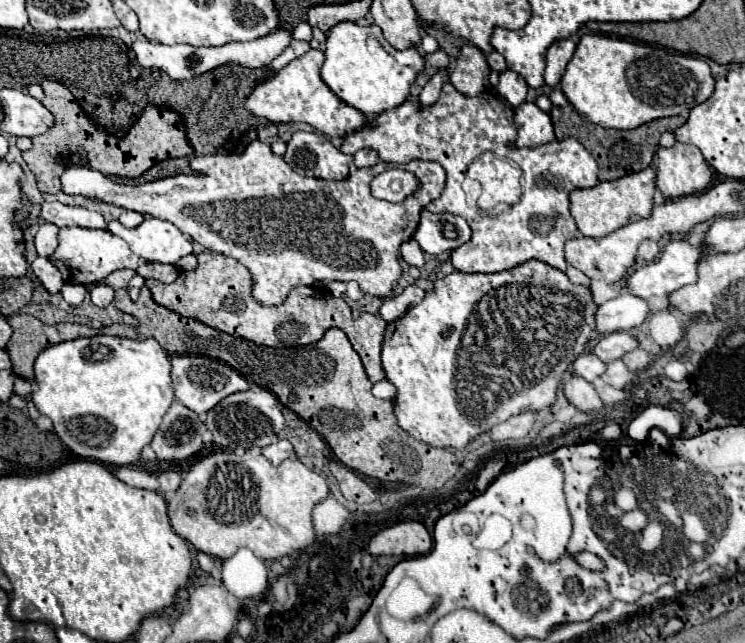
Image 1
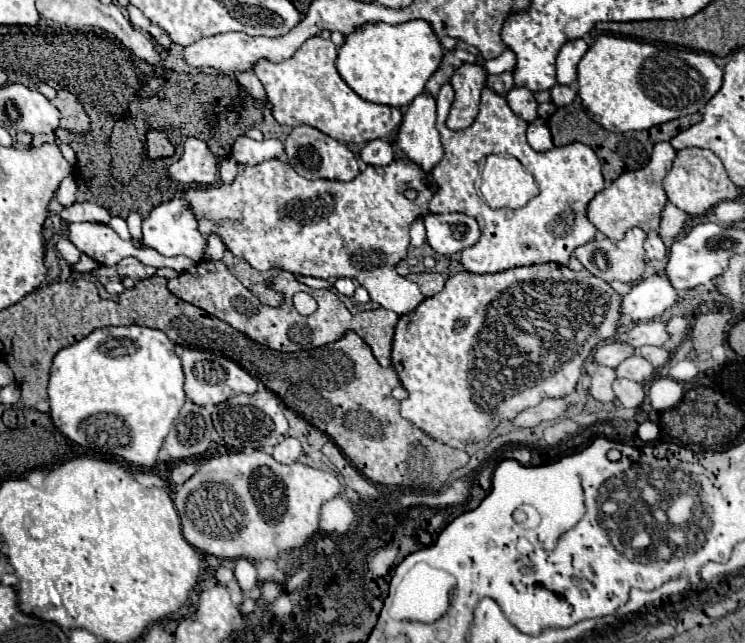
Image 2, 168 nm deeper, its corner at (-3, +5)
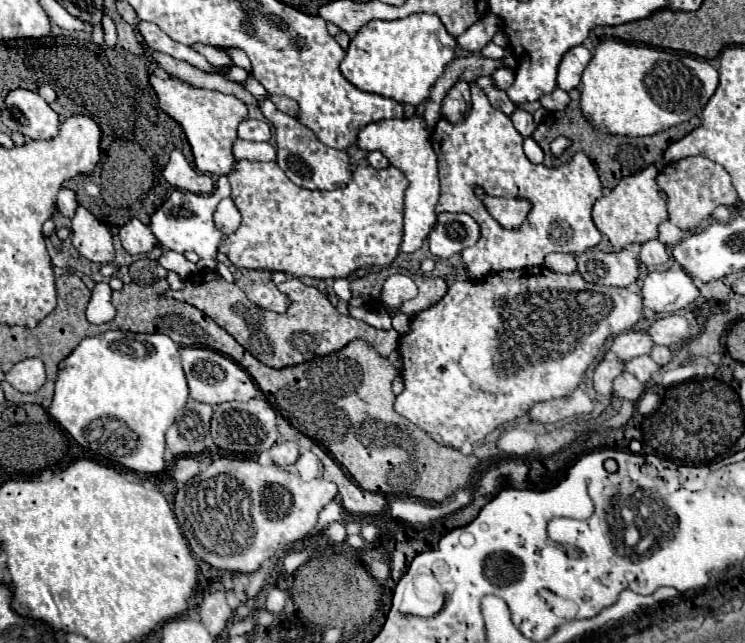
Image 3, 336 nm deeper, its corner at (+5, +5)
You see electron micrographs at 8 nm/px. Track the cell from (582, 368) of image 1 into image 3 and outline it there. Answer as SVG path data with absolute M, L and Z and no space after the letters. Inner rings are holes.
M628 330L628 332L622 332L620 336L616 336L612 340L612 346L610 346L610 352L614 352L616 356L620 356L622 360L632 360L632 358L638 358L638 356L644 356L644 354L650 354L652 352L652 338L648 332L642 332L642 330Z

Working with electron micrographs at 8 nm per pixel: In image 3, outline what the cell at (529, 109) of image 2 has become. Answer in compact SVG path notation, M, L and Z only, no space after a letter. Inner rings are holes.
M516 110L510 120L512 120L514 128L516 128L522 136L532 136L532 132L536 130L536 122L534 122L532 114L528 114L528 112L524 112L524 110Z

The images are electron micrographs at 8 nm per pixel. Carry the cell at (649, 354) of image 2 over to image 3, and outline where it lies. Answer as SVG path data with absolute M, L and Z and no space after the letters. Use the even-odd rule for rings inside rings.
M654 346L652 348L652 360L656 360L660 366L666 366L672 360L672 352L668 346Z

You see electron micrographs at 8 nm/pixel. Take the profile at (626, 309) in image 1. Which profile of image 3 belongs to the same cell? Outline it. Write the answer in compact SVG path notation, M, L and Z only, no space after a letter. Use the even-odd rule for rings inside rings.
M674 266L666 272L650 272L642 286L644 306L654 312L680 312L700 296L700 284L686 270Z

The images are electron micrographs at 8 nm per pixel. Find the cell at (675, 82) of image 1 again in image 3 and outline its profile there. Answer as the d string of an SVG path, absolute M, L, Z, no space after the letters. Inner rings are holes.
M606 40L598 44L594 56L582 76L582 98L580 106L586 120L598 128L608 130L610 134L626 136L652 136L664 132L676 124L688 122L692 116L700 116L706 102L718 88L718 70L712 68L706 60L694 58L682 52L666 52L646 46L632 46L618 40Z

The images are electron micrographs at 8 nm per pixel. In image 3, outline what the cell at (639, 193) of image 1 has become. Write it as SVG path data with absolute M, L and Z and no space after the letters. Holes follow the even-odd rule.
M644 168L644 172L638 172L634 176L626 176L618 182L614 190L608 190L592 210L592 218L596 228L612 242L616 250L622 250L624 246L630 246L634 242L642 244L652 238L658 238L658 226L668 218L666 210L666 194L656 184L658 170L656 168Z

